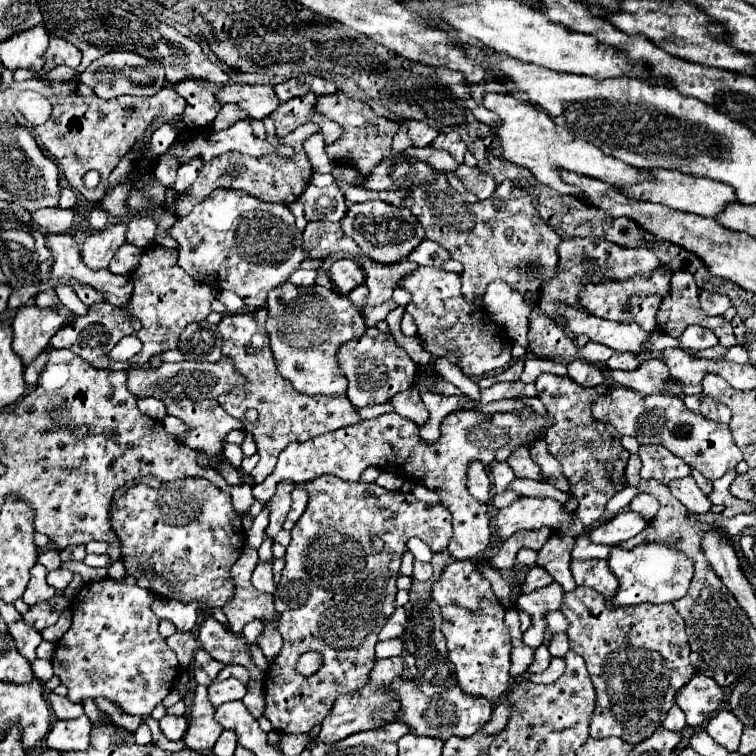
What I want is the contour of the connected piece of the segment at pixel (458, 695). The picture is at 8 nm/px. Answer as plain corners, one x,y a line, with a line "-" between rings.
398,678
396,682
392,682
392,688
402,702
398,720
408,722
412,726
412,732
418,736
432,736
440,740
448,740
452,736
472,736
484,728
492,714
492,706
488,706
488,702
484,702
482,698
468,698
458,686
436,696
426,696
412,680

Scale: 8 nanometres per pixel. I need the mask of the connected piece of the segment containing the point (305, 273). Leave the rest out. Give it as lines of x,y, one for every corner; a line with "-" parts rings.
296,270
296,274
292,274
292,282
296,282
298,286
312,286
318,280
318,270

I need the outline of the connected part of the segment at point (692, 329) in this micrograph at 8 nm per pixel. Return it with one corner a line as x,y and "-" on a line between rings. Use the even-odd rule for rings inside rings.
688,326
688,330
680,336
680,346
690,348
690,350
704,350
716,344
718,344
716,334
702,326

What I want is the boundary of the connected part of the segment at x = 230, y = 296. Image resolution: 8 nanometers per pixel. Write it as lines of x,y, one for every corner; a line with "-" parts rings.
222,290
222,292
218,292
216,294
216,298
226,306
226,310
228,310
228,314
236,314
236,312
240,312
242,308
244,308
244,302
242,302
242,298
240,296
236,296
234,292
228,292
228,290

